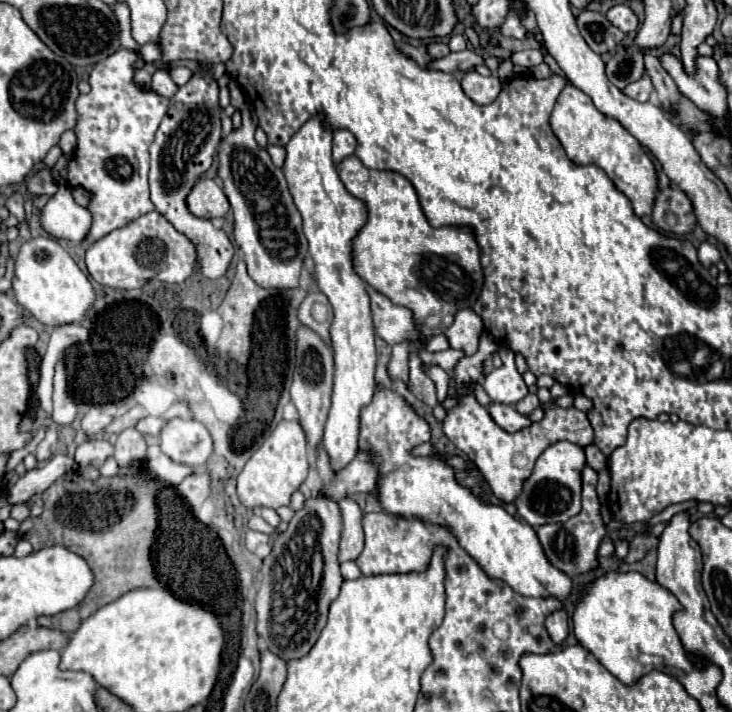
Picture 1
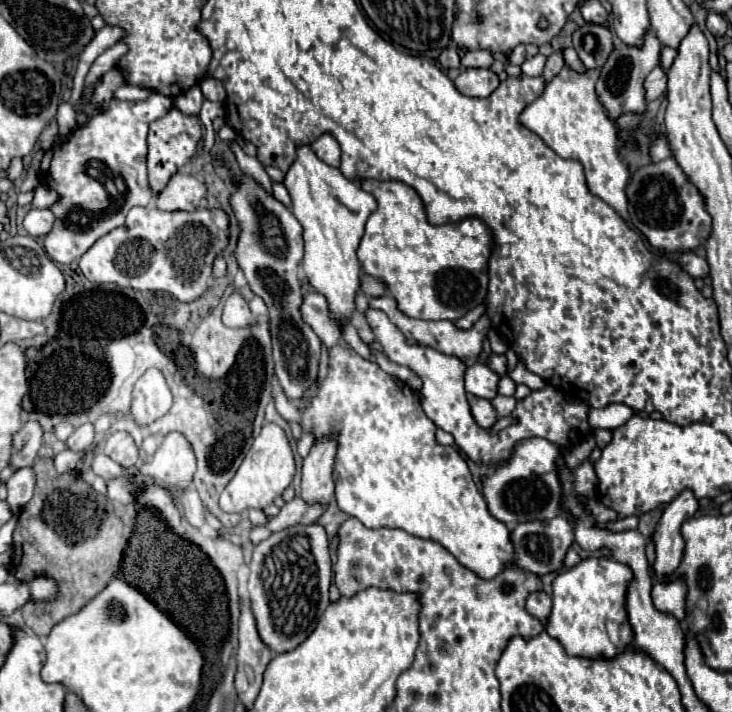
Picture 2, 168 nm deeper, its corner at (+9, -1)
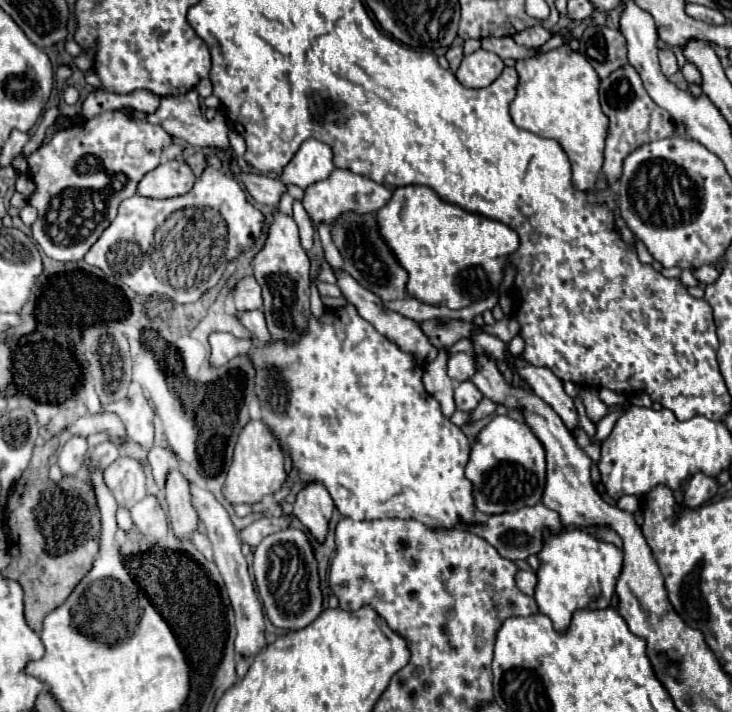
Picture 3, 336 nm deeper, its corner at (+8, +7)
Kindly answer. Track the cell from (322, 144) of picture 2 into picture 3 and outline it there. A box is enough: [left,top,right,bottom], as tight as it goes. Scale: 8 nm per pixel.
[281,138,333,188]

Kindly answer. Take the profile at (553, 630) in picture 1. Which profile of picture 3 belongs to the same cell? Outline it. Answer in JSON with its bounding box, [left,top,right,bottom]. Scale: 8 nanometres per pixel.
[517,570,537,596]

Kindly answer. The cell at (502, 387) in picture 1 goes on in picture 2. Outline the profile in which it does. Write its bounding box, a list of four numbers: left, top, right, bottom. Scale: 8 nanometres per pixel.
[464,362,500,400]

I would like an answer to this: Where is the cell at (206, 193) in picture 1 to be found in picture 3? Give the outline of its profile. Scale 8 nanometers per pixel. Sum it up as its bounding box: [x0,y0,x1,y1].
[137,160,195,198]

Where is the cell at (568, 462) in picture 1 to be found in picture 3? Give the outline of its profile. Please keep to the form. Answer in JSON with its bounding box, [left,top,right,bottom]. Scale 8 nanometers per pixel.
[465,416,545,516]

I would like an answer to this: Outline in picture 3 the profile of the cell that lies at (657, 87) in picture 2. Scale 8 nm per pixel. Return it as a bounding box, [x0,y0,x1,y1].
[659,50,679,78]

